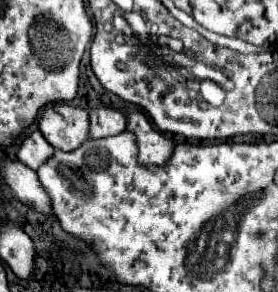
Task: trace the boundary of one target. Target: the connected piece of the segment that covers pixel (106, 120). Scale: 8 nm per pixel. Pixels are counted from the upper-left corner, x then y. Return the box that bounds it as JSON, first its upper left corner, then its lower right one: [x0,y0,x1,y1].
[90,107,126,137]

